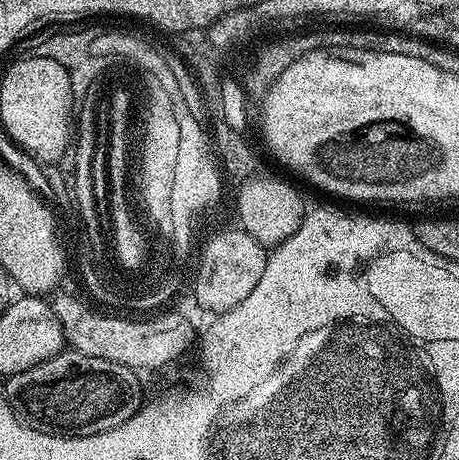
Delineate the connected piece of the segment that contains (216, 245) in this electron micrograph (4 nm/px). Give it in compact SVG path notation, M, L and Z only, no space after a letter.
M234 228L235 230L219 230L207 243L201 246L200 261L203 264L202 277L199 278L199 299L202 299L206 306L232 310L253 288L257 288L257 280L261 280L261 272L265 272L268 251L253 236L249 236L246 230Z

